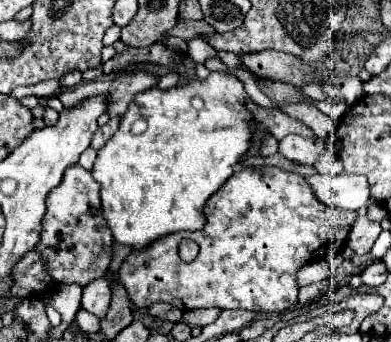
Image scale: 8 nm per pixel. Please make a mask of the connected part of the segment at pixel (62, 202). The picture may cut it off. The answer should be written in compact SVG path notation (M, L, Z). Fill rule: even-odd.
M81 165L69 167L61 185L49 193L41 239L35 245L35 251L39 251L47 265L47 273L55 283L77 283L85 287L93 279L105 275L111 263L111 243L113 237L101 211L99 183Z

